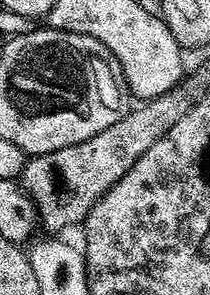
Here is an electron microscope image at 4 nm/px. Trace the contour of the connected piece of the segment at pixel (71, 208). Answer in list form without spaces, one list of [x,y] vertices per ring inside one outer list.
[[[176,88],[158,98],[142,101],[134,110],[132,107],[111,128],[91,136],[91,140],[59,148],[55,152],[34,153],[34,158],[32,155],[26,161],[19,182],[33,201],[40,229],[80,227],[94,204],[129,171],[131,164],[135,164],[143,152],[147,152],[147,148],[151,148],[151,144],[155,144],[155,140],[159,140],[171,128],[175,128],[183,116],[187,116],[194,101],[194,95],[189,95],[183,88]]]

